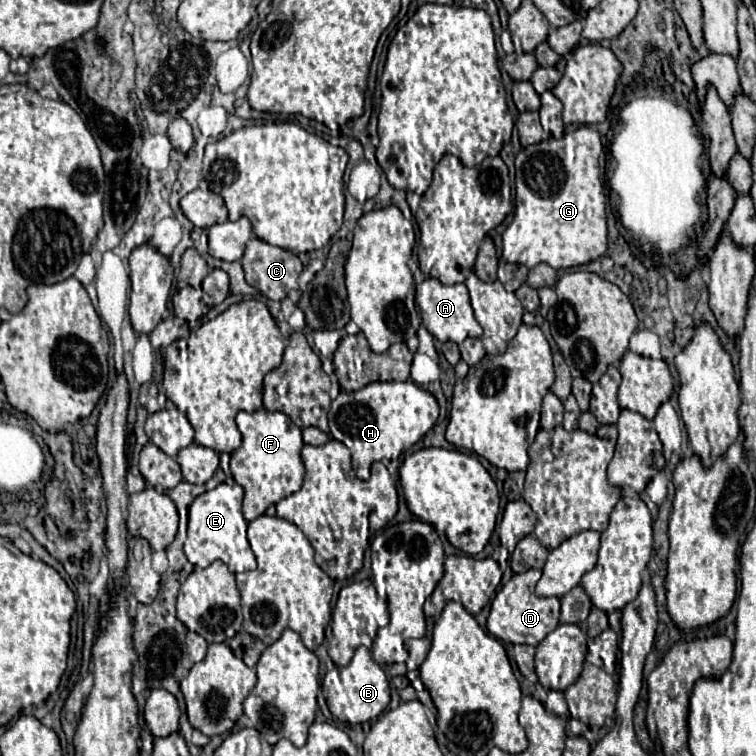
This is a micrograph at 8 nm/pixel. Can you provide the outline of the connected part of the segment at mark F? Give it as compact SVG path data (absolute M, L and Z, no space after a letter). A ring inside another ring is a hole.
M265 409L253 413L239 411L235 423L243 435L243 443L237 451L231 453L231 473L245 489L243 517L253 521L261 517L269 505L275 505L283 497L301 489L305 473L301 461L303 439L301 429L285 413L271 413Z

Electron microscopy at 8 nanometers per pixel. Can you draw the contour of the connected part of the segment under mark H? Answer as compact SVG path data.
M377 381L365 385L359 391L341 391L339 397L331 403L329 429L333 439L349 447L357 477L367 479L371 463L397 459L435 425L437 417L437 399L413 381Z

